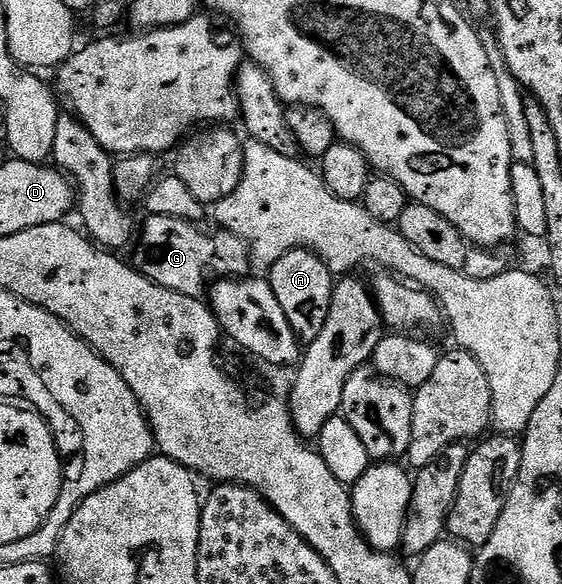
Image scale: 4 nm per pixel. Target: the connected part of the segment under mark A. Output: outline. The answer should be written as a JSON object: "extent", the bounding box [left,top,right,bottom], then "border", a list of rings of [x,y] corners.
{"extent":[269,247,336,344],"border":[[[303,247],[293,249],[281,257],[269,268],[269,282],[273,293],[277,293],[277,301],[281,301],[281,309],[285,317],[289,317],[289,325],[293,325],[293,333],[304,344],[312,343],[329,318],[329,305],[333,301],[333,289],[336,276],[321,261],[314,251],[306,251]]]}

